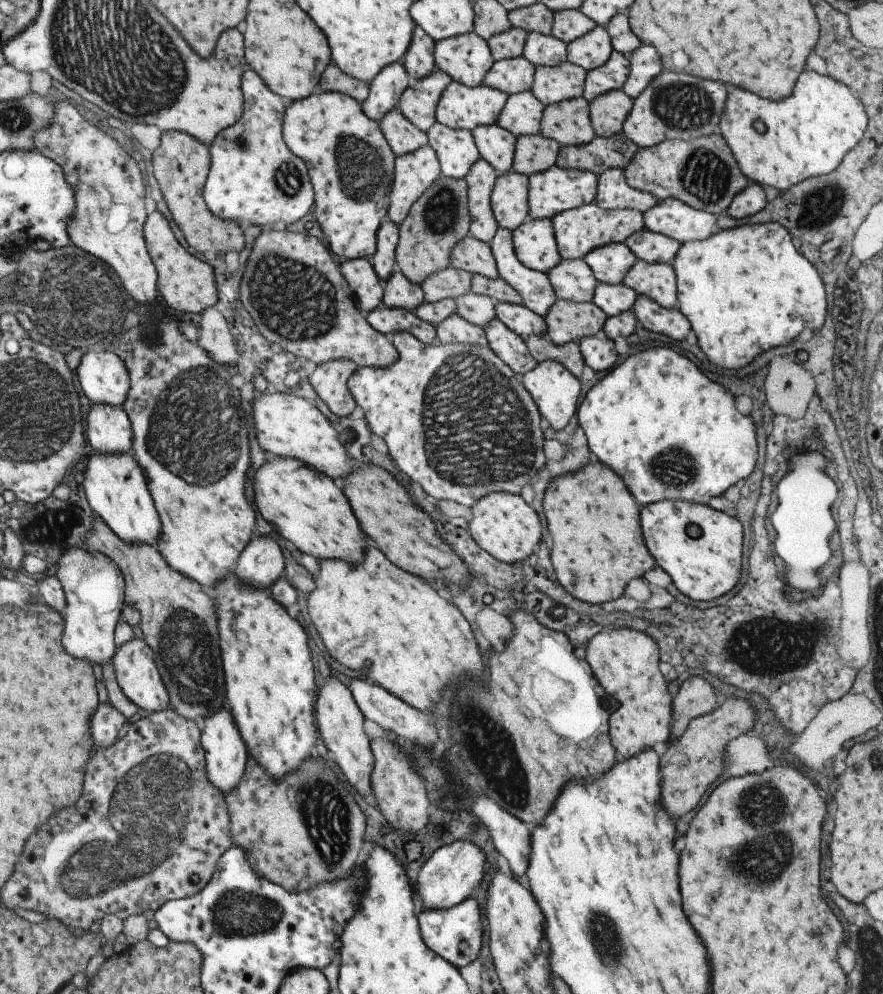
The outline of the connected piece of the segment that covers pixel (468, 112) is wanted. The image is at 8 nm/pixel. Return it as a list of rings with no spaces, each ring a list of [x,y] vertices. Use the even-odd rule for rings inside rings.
[[[456,81],[450,82],[444,90],[435,112],[436,121],[443,126],[454,130],[472,131],[478,126],[492,126],[497,124],[500,112],[506,106],[509,96],[500,90],[489,88],[484,84],[476,87],[468,87]]]

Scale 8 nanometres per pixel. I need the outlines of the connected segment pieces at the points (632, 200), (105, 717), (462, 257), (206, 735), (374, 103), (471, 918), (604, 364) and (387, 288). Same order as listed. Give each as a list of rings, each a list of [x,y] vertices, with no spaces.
[[[622,169],[604,170],[597,180],[595,203],[604,210],[636,209],[644,213],[659,202],[652,194],[631,188]]]
[[[109,702],[100,704],[90,722],[96,744],[100,744],[102,748],[114,746],[118,742],[118,733],[126,721],[127,719],[118,710],[114,710]]]
[[[471,235],[462,238],[452,250],[451,266],[471,275],[482,274],[492,279],[499,277],[491,247]]]
[[[226,708],[212,712],[205,721],[201,731],[201,746],[205,753],[206,776],[216,790],[223,795],[230,794],[236,790],[236,786],[240,786],[249,760],[244,740],[240,738],[232,714]]]
[[[402,62],[386,66],[368,84],[369,96],[361,103],[364,114],[379,123],[388,112],[397,107],[404,90],[414,82],[415,79],[408,74]]]
[[[469,897],[457,906],[444,910],[422,910],[416,919],[422,941],[428,949],[444,958],[458,970],[473,962],[482,948],[482,912],[476,898]]]
[[[603,331],[596,336],[582,338],[579,341],[579,348],[585,364],[595,372],[614,368],[619,359],[614,341],[606,337]]]
[[[400,271],[394,272],[384,283],[383,306],[416,312],[420,304],[424,304],[421,286],[409,282]]]

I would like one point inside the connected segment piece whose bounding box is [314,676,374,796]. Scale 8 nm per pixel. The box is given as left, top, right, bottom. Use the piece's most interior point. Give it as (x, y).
(341, 724)

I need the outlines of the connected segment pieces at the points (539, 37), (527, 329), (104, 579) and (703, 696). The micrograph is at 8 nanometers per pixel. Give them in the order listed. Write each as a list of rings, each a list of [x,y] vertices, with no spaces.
[[[536,31],[527,33],[526,44],[523,49],[523,57],[538,66],[558,66],[568,61],[567,44]]]
[[[496,303],[496,317],[523,339],[531,336],[548,336],[548,328],[544,317],[532,312],[523,305]]]
[[[83,548],[66,550],[57,563],[57,578],[66,598],[66,608],[62,614],[64,648],[76,658],[90,660],[92,666],[106,666],[115,654],[115,629],[126,606],[124,576],[104,554],[94,554]]]
[[[692,676],[680,686],[672,698],[672,723],[668,745],[674,743],[697,717],[709,714],[718,708],[718,698],[708,680]]]

